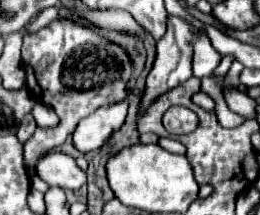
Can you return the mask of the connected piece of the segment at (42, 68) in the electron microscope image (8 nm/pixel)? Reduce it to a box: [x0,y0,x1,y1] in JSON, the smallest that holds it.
[22,19,132,173]

